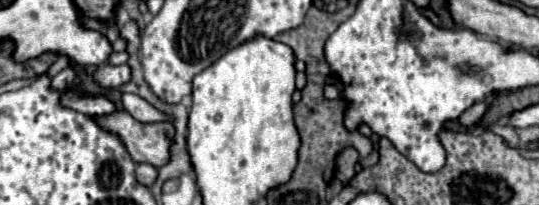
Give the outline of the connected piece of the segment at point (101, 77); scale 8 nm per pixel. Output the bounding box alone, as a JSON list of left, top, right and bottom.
[95,65,129,87]

